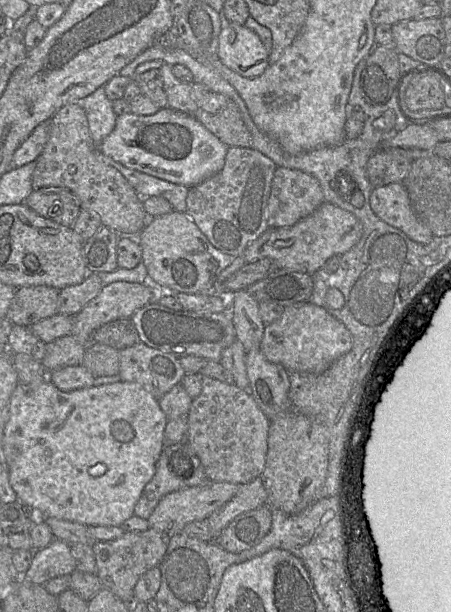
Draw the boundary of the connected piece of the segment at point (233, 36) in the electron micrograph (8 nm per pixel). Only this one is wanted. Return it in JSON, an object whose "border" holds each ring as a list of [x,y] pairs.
{"border":[[[223,23],[218,57],[229,69],[246,78],[257,78],[269,66],[269,56],[259,36],[245,25]]]}

